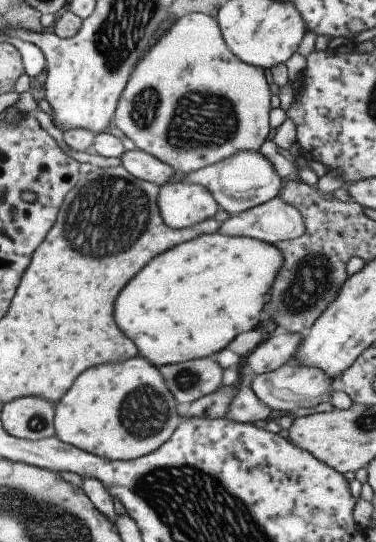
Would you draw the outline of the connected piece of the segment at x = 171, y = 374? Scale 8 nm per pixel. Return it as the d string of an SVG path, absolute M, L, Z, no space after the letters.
M212 356L157 367L176 403L192 403L221 385L222 368Z

